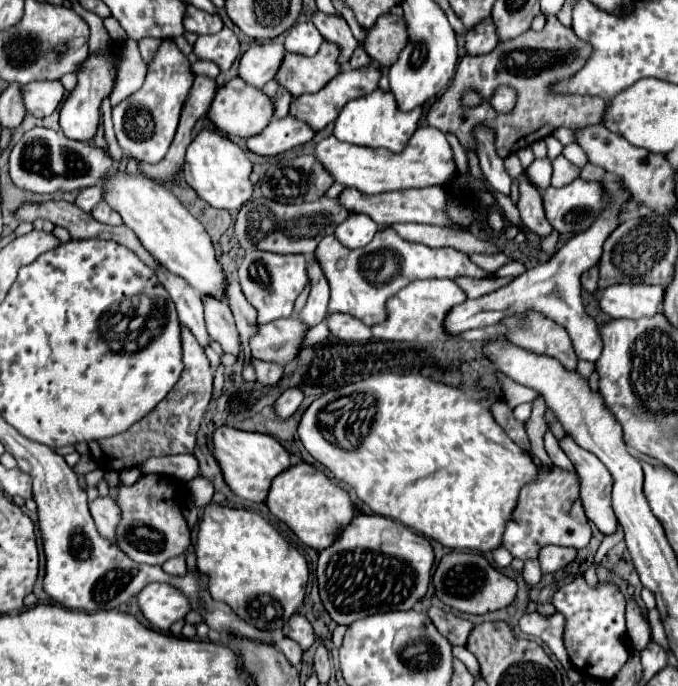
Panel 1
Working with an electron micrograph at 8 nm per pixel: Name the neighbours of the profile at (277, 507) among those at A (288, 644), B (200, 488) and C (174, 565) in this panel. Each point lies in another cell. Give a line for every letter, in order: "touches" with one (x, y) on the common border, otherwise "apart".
A: apart
B: apart
C: apart

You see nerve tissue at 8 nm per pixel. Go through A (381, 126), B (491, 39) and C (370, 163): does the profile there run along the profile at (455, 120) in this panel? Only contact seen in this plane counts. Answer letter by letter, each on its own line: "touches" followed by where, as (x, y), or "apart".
A: touches (424, 114)
B: touches (484, 53)
C: touches (435, 127)

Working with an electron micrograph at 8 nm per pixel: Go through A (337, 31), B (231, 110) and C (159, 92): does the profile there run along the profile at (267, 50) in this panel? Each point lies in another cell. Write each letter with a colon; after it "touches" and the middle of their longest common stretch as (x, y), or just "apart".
A: apart
B: touches (247, 84)
C: apart

